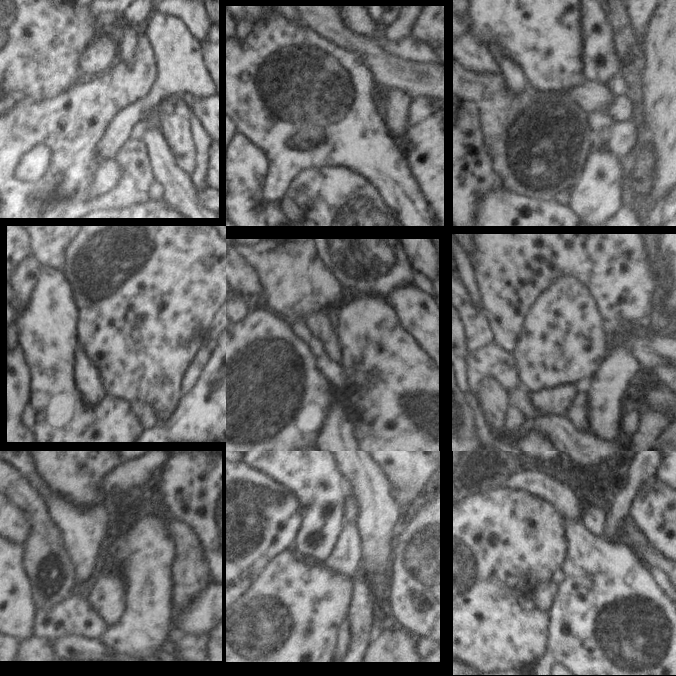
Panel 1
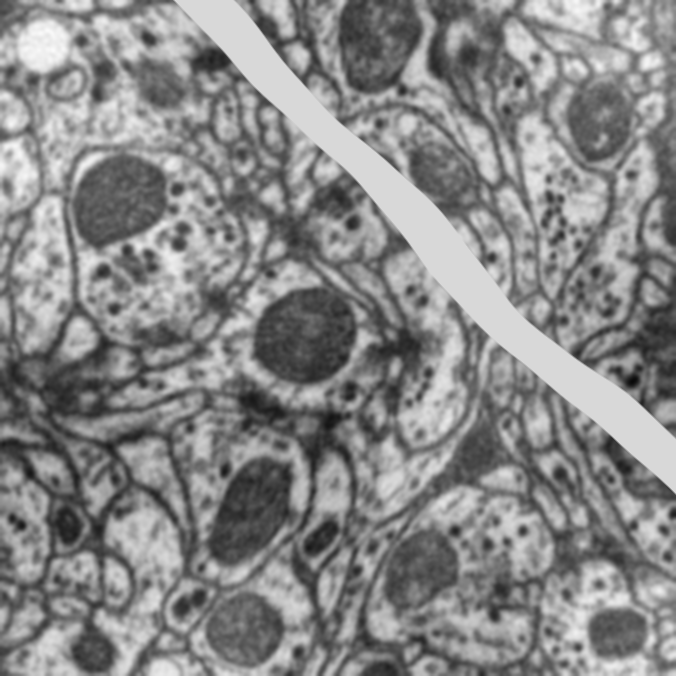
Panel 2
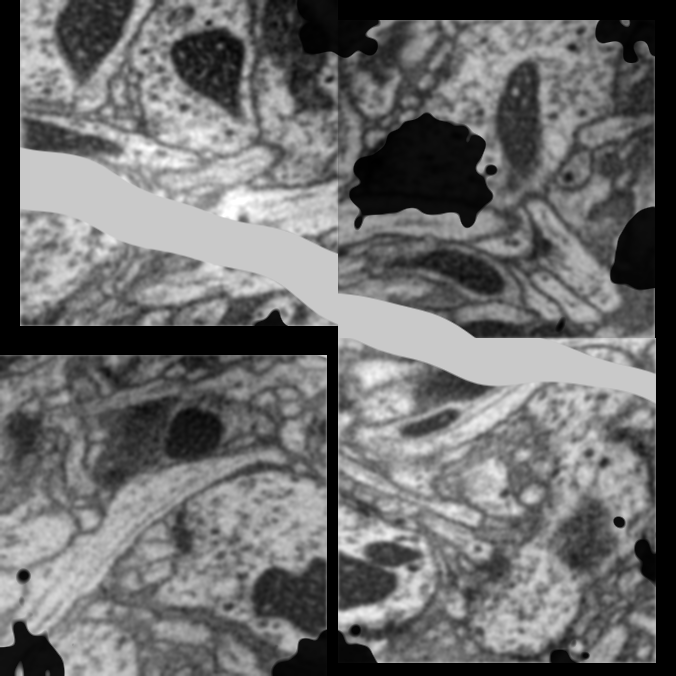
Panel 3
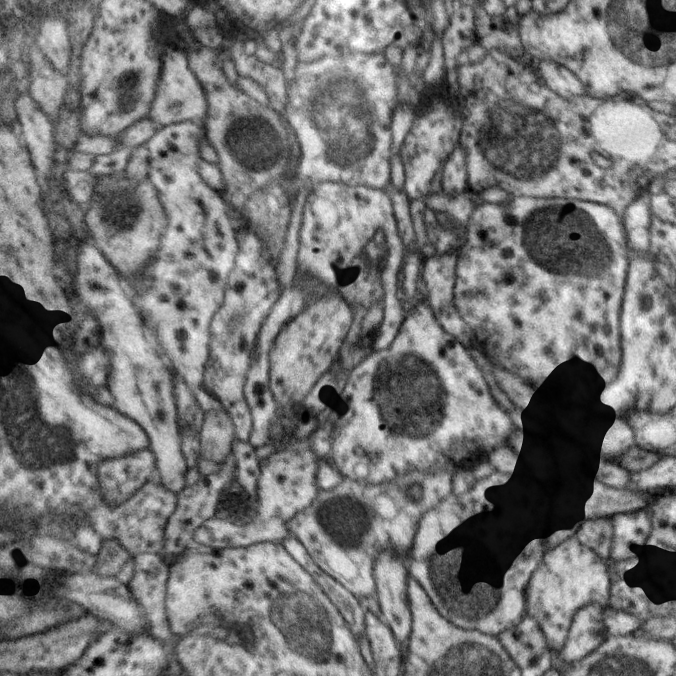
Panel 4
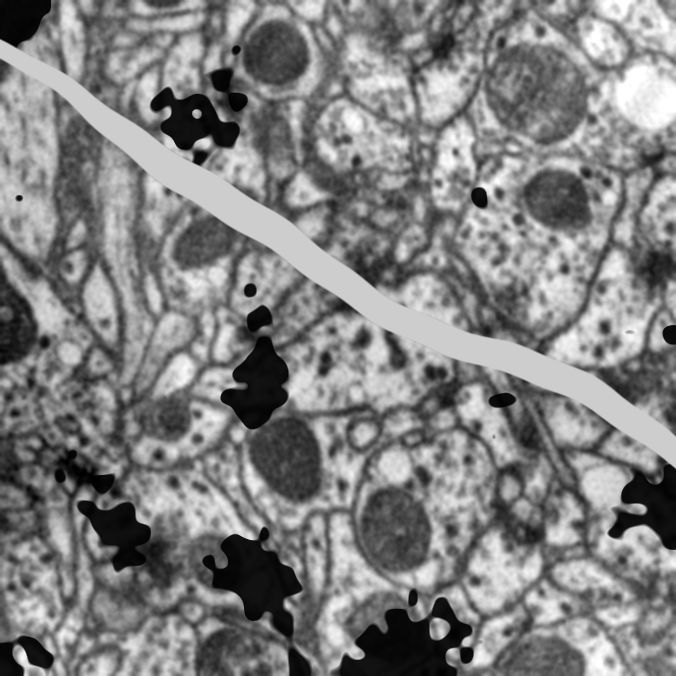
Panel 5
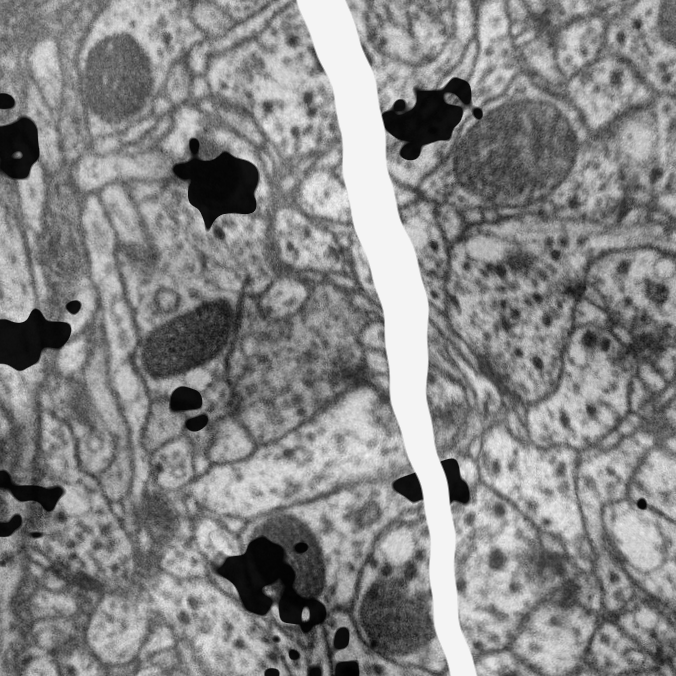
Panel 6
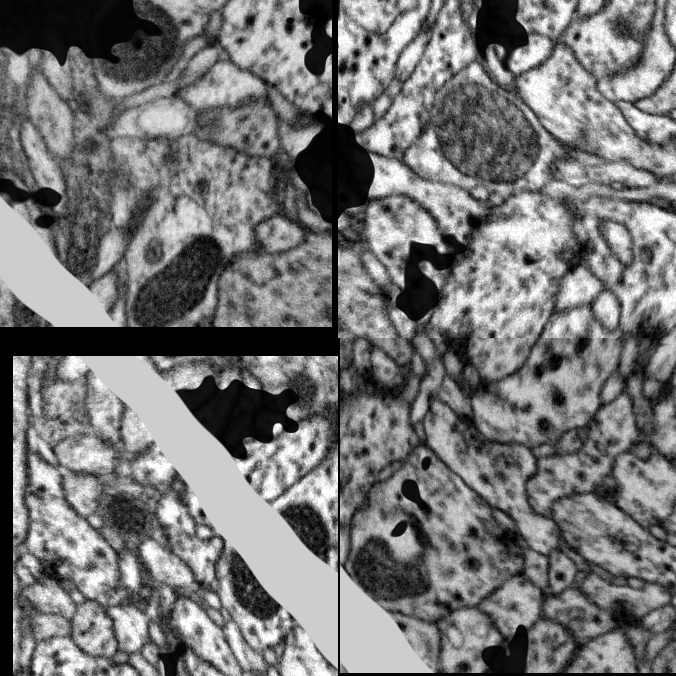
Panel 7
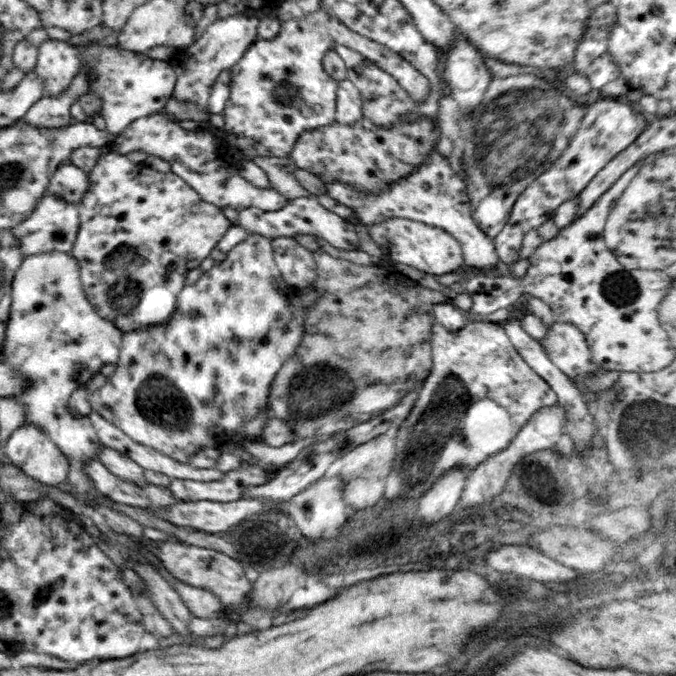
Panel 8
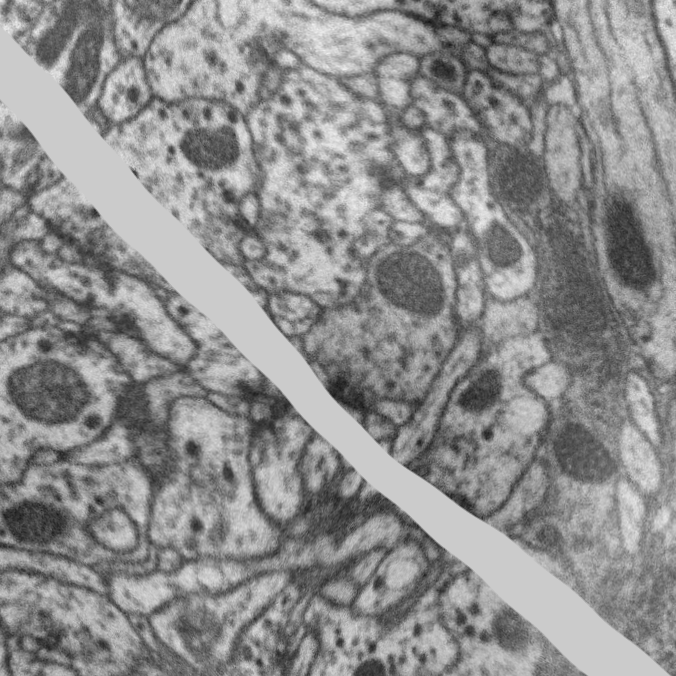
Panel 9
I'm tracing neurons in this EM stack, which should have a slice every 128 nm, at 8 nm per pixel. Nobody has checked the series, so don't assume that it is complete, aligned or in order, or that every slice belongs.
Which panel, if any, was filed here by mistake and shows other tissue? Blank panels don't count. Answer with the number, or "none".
3

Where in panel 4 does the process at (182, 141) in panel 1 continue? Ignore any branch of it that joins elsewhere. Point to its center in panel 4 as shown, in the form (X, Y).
(455, 180)

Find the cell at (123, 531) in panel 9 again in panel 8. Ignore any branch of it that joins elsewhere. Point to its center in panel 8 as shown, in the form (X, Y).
(280, 86)

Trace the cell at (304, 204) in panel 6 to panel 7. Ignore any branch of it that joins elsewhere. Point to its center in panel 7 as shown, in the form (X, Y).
(459, 212)

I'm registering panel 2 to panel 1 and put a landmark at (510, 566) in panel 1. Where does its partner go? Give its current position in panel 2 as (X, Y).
(490, 565)

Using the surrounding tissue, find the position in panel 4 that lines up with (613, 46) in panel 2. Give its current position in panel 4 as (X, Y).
(107, 133)

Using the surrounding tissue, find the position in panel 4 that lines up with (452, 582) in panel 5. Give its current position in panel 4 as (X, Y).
(523, 616)

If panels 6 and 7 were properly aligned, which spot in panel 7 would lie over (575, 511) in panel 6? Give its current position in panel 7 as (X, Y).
(529, 498)

